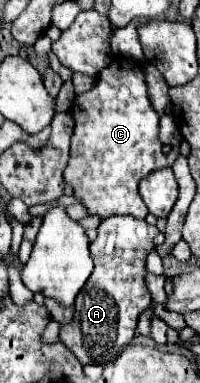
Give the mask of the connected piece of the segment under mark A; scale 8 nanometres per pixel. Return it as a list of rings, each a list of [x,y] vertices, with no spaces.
[[[111,216],[103,220],[97,228],[97,238],[91,242],[91,258],[95,262],[95,270],[89,276],[87,284],[79,290],[75,298],[75,314],[69,324],[61,324],[59,340],[75,354],[81,364],[101,364],[115,360],[115,356],[133,340],[137,318],[151,304],[151,294],[145,286],[145,256],[155,248],[153,238],[159,234],[157,226],[149,226],[145,220],[133,216]]]

